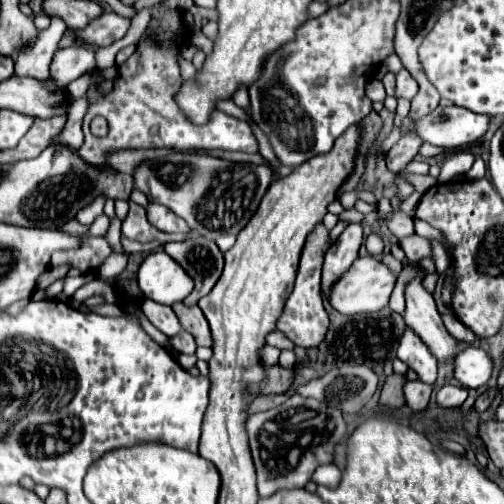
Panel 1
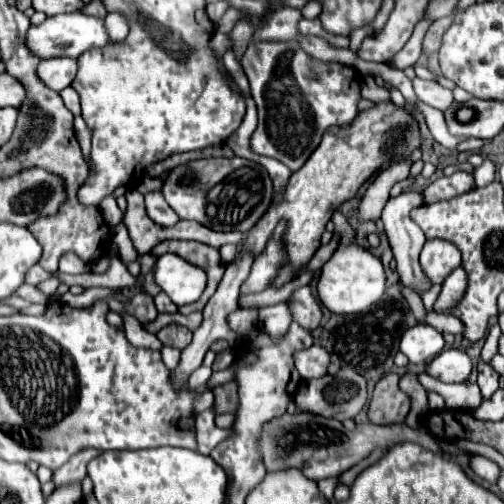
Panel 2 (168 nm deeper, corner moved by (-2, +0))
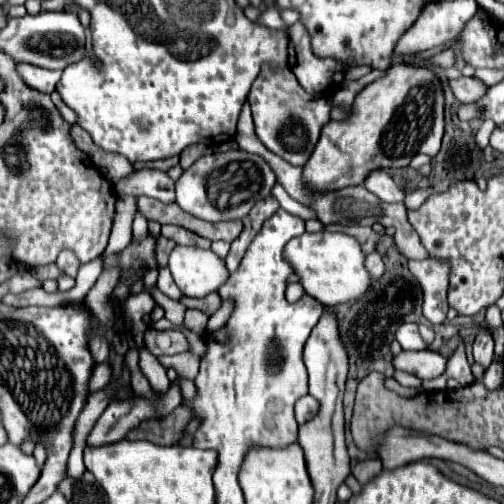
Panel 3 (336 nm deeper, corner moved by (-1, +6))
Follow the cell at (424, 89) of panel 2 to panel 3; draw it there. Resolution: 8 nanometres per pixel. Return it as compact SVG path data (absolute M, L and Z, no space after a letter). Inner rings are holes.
M459 77L459 79L451 81L449 85L451 85L451 91L453 91L455 99L461 101L461 103L477 101L481 97L481 93L487 91L487 87L473 77Z

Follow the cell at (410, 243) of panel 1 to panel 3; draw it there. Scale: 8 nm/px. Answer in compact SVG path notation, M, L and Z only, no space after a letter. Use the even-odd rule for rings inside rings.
M427 257L423 261L409 261L409 273L419 281L423 291L423 315L431 325L439 325L447 315L447 287L449 261Z

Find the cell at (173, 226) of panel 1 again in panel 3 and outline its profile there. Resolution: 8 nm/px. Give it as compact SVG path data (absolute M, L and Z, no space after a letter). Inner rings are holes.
M143 169L121 179L119 185L115 185L115 191L119 191L119 195L153 197L167 205L175 201L175 181L171 181L167 173L157 169Z

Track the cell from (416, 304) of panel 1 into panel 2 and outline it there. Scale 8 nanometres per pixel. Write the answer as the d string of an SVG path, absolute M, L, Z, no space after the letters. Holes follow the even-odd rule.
M406 191L406 193L400 193L398 197L390 197L388 203L384 205L384 211L382 211L382 223L386 227L386 235L388 235L388 241L390 241L390 247L394 251L394 257L398 261L398 275L400 275L400 281L404 287L410 287L414 291L426 291L430 289L430 283L426 281L426 277L422 275L422 267L418 263L418 255L420 255L420 249L422 245L426 243L426 237L424 233L420 231L420 227L416 227L416 223L410 219L410 211L414 207L420 207L422 205L422 197L420 193L416 191Z

